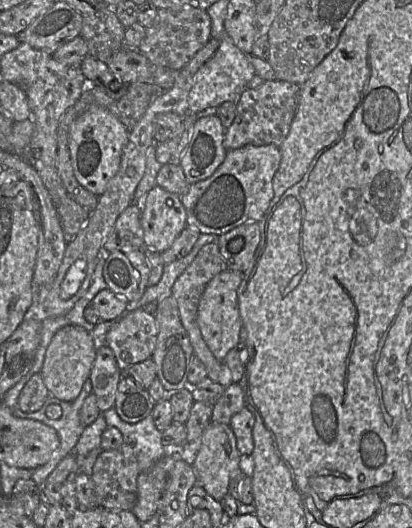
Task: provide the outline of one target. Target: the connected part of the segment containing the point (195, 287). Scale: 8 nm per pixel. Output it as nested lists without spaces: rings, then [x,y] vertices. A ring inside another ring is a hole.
[[[217,242],[206,244],[200,249],[192,263],[176,279],[171,290],[171,296],[173,296],[177,301],[179,316],[184,328],[188,333],[190,343],[193,347],[194,355],[198,357],[204,364],[207,372],[207,377],[213,381],[225,380],[226,367],[224,366],[223,362],[220,362],[215,358],[215,356],[205,343],[197,323],[197,312],[199,300],[207,283],[214,276],[222,271],[225,271],[226,269],[228,269],[228,266],[220,254]]]

